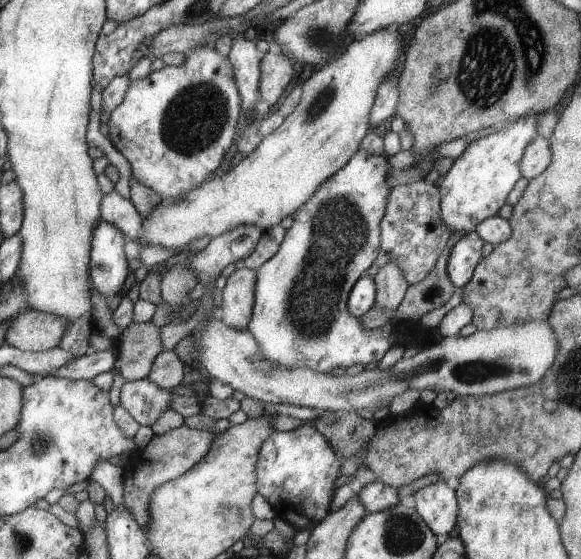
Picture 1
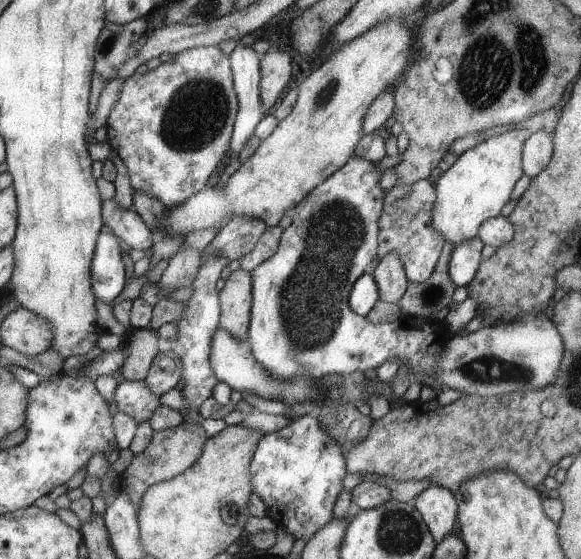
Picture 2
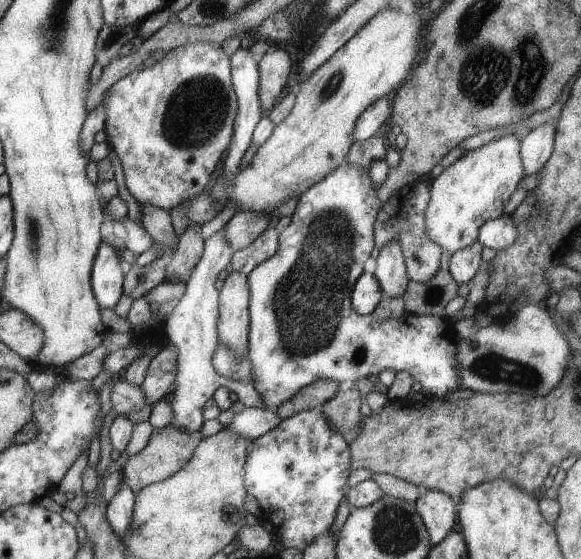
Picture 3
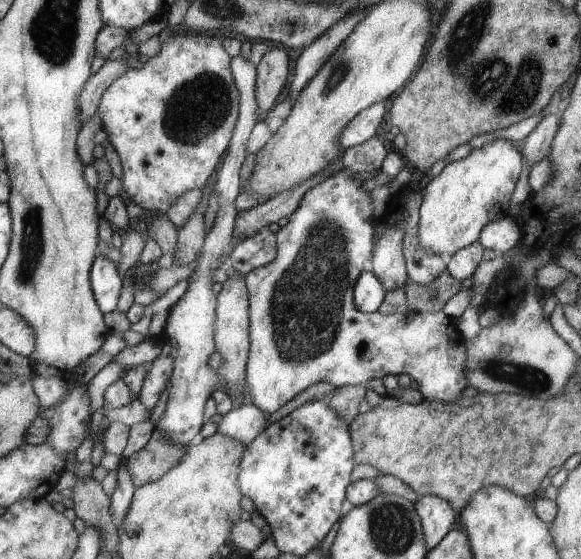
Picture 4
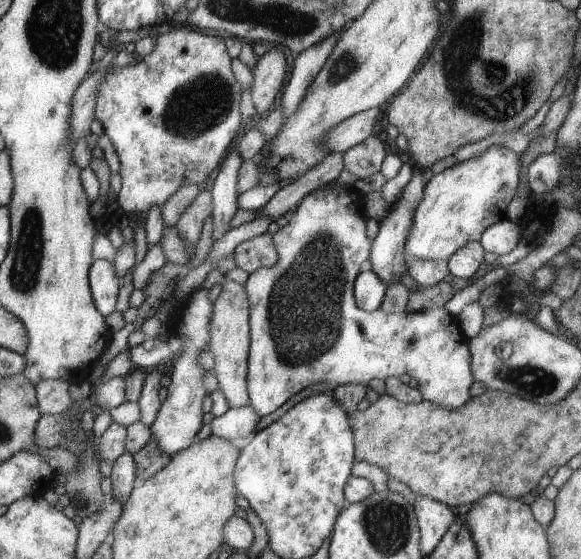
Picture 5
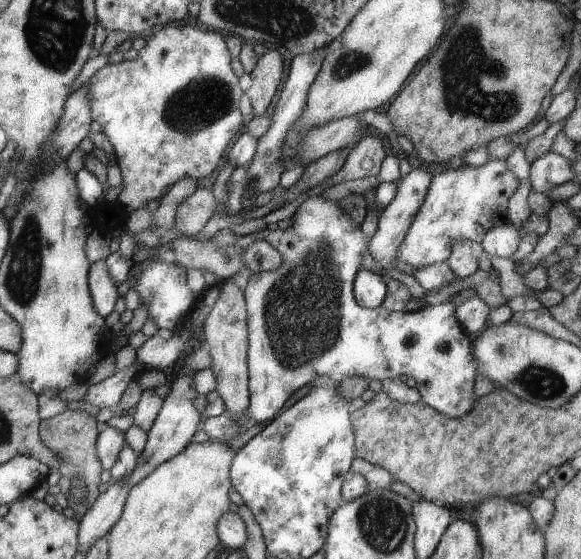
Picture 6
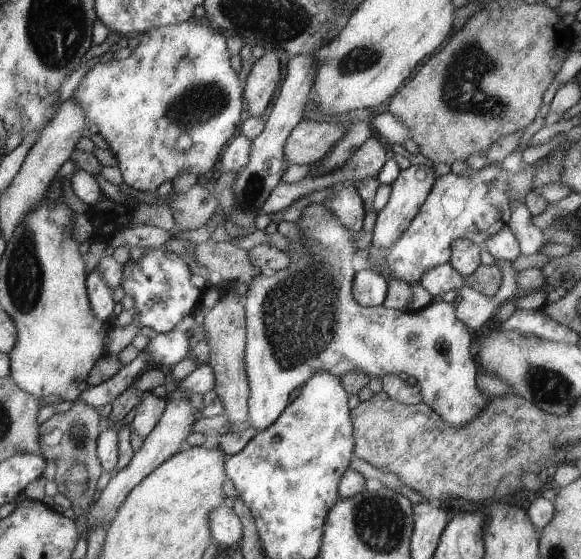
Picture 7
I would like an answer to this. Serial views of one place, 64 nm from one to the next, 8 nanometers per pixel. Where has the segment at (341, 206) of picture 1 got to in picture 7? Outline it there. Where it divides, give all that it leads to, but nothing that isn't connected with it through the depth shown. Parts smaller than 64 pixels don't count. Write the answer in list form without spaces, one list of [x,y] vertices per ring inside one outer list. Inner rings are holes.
[[[312,203],[302,211],[296,224],[303,232],[296,242],[287,239],[280,231],[263,234],[258,231],[248,237],[232,241],[243,247],[262,243],[269,244],[290,257],[290,264],[271,275],[258,273],[249,282],[244,296],[245,325],[247,339],[245,348],[245,371],[249,382],[249,424],[257,432],[268,428],[288,408],[291,392],[300,388],[318,371],[329,371],[341,377],[354,370],[366,373],[370,378],[384,378],[404,372],[416,379],[422,402],[435,411],[446,422],[455,427],[467,425],[485,409],[489,397],[482,395],[476,387],[478,368],[470,354],[472,336],[469,328],[458,320],[455,313],[456,298],[449,297],[438,303],[430,302],[417,311],[397,311],[379,307],[363,307],[353,294],[354,254],[356,237],[354,231],[344,226],[339,218],[324,204]]]

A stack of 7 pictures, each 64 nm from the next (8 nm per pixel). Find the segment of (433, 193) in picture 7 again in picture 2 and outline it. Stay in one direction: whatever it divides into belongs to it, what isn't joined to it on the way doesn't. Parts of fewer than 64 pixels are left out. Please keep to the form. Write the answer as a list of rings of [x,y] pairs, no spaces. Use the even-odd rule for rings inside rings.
[[[518,128],[510,129],[508,132],[491,136],[481,143],[474,145],[471,149],[463,152],[450,169],[443,172],[438,179],[434,180],[437,190],[437,200],[435,201],[433,226],[438,229],[446,241],[450,241],[453,246],[459,245],[473,236],[477,236],[478,229],[489,218],[500,215],[502,206],[511,200],[512,188],[522,176],[522,161],[524,160],[524,148],[526,142],[526,132]]]

